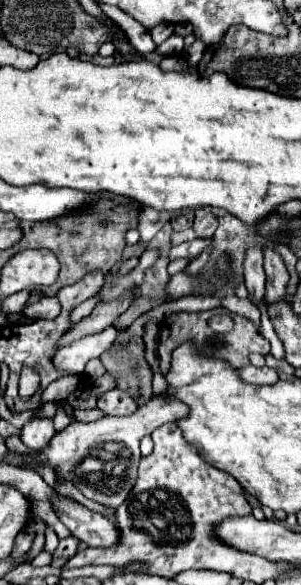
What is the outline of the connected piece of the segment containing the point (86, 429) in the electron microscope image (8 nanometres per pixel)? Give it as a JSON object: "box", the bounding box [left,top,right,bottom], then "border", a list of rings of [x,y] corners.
{"box":[17,397,187,509],"border":[[[151,397],[143,407],[139,407],[133,415],[123,417],[101,417],[93,423],[73,421],[63,431],[57,431],[47,447],[31,451],[31,453],[17,453],[23,461],[25,469],[37,469],[49,465],[55,473],[59,473],[65,481],[71,481],[87,499],[117,509],[131,489],[135,487],[137,467],[139,467],[139,441],[141,437],[149,435],[163,423],[173,423],[175,417],[185,417],[187,405],[169,399],[169,397]]]}

